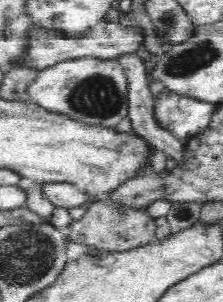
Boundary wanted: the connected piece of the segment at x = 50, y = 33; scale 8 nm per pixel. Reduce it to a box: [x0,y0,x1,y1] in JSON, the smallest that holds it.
[25,17,147,68]

